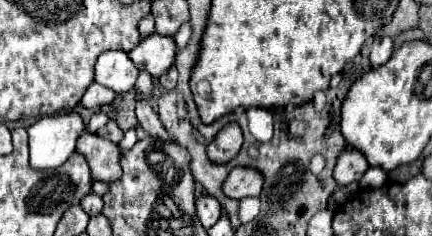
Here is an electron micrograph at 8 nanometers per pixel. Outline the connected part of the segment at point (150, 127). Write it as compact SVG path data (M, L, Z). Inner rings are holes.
M145 100L137 102L135 112L137 112L139 126L141 126L149 136L159 138L159 140L171 140L171 136L167 134L167 130L165 130L165 128L163 128L163 124L161 124L161 120L159 120L157 112L155 112L155 110L145 102Z

